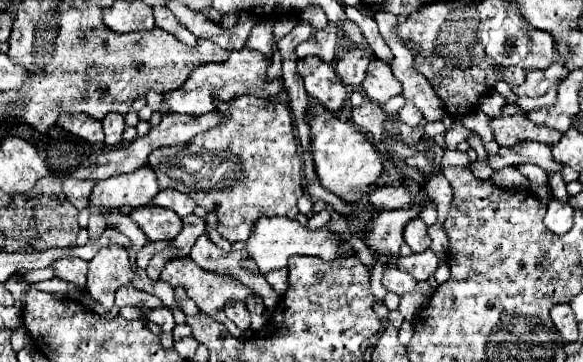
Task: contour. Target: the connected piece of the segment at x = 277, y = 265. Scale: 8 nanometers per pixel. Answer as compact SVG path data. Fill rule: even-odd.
M286 217L258 219L258 223L254 223L254 231L250 233L250 239L246 239L244 245L246 245L246 253L256 261L256 265L262 273L286 267L288 259L294 255L314 255L324 261L332 261L340 255L338 253L340 243L330 231L326 231L326 229L312 231L312 229L302 227L296 219L286 219Z

